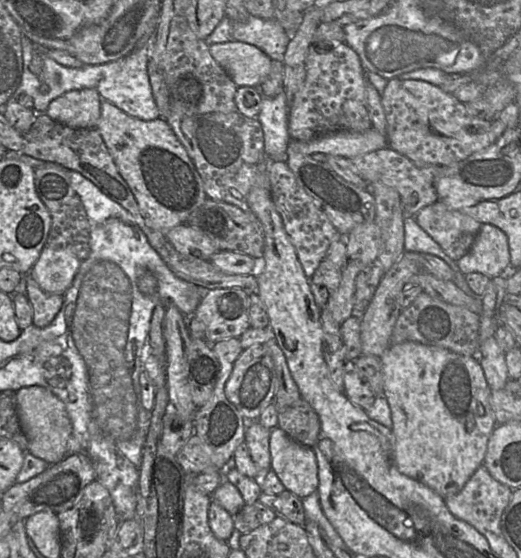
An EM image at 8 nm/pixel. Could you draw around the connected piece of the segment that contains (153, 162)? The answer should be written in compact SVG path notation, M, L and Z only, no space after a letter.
M101 100L101 114L96 128L100 133L120 176L129 186L139 207L145 225L150 229L167 233L187 222L189 216L206 200L203 181L185 147L168 123L162 118L144 121L132 117L114 104Z

